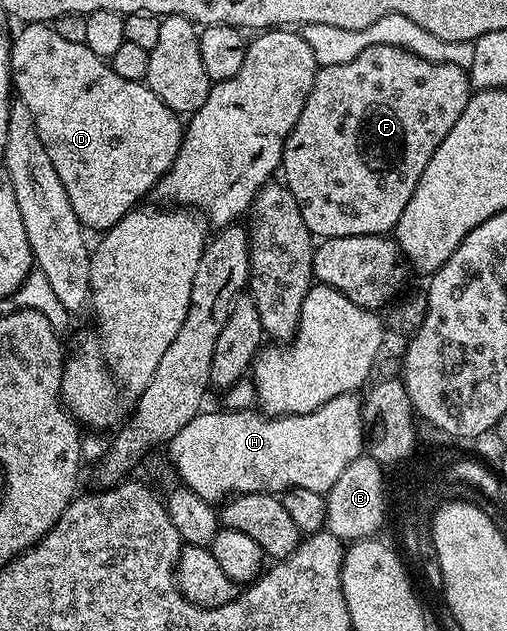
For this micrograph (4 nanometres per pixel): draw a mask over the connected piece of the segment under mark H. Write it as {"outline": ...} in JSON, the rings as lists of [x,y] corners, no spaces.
{"outline":[[[344,393],[343,395],[335,395],[335,399],[323,403],[315,411],[310,413],[289,413],[286,417],[262,415],[257,411],[220,411],[221,413],[202,411],[195,415],[195,419],[191,419],[191,423],[187,423],[187,427],[183,427],[183,431],[179,431],[179,435],[175,435],[169,440],[167,452],[169,452],[170,459],[173,460],[171,465],[176,476],[187,487],[191,487],[191,491],[195,491],[195,495],[199,495],[205,501],[221,503],[239,493],[272,493],[280,495],[285,490],[294,489],[295,487],[307,487],[307,491],[315,491],[325,495],[328,494],[331,487],[335,487],[335,479],[339,479],[339,475],[343,475],[343,471],[347,471],[350,463],[355,458],[362,456],[363,450],[366,448],[365,419],[361,416],[362,404],[362,398],[357,393]]]}

